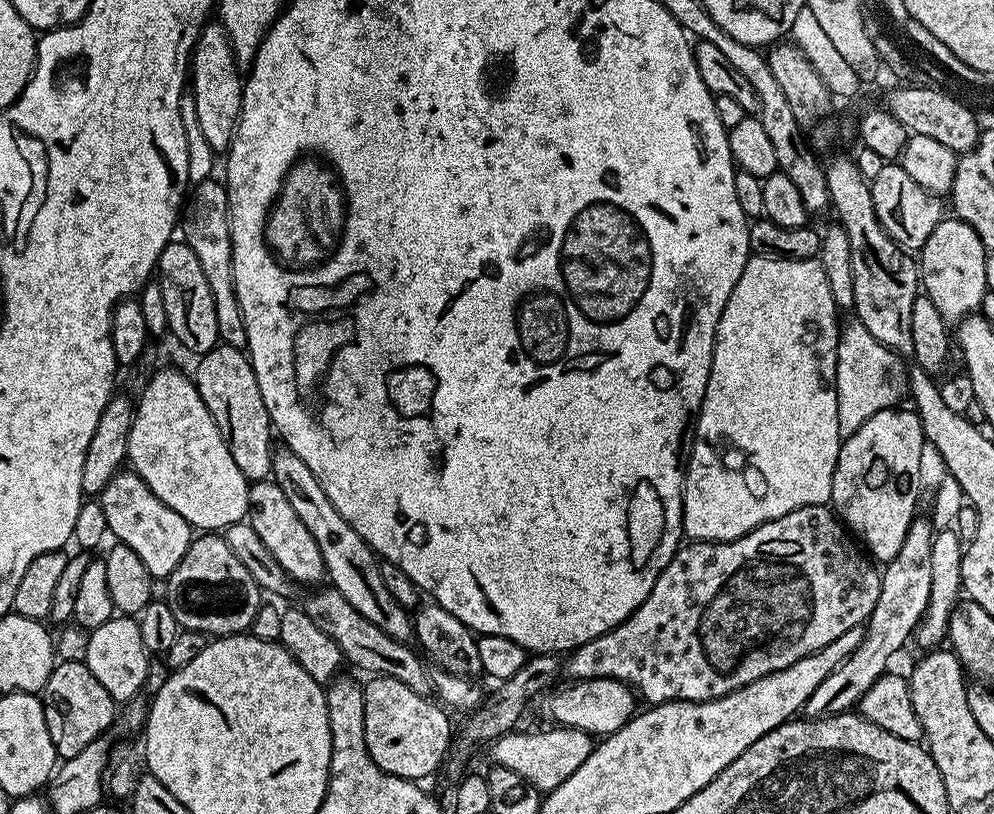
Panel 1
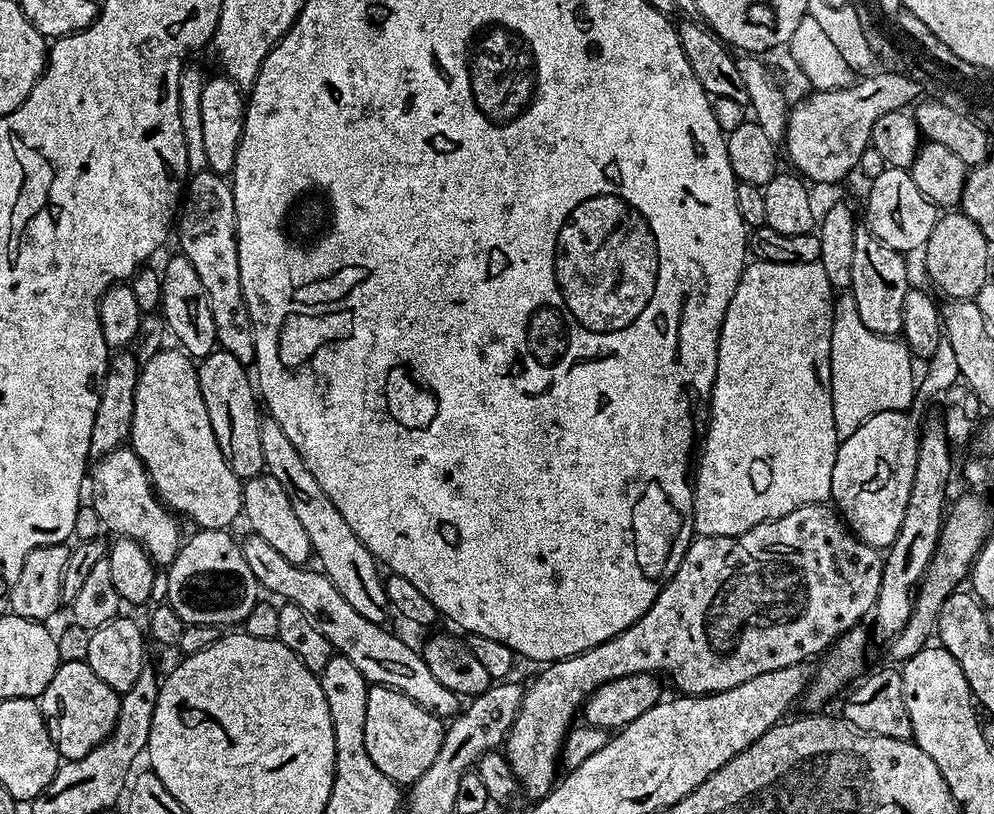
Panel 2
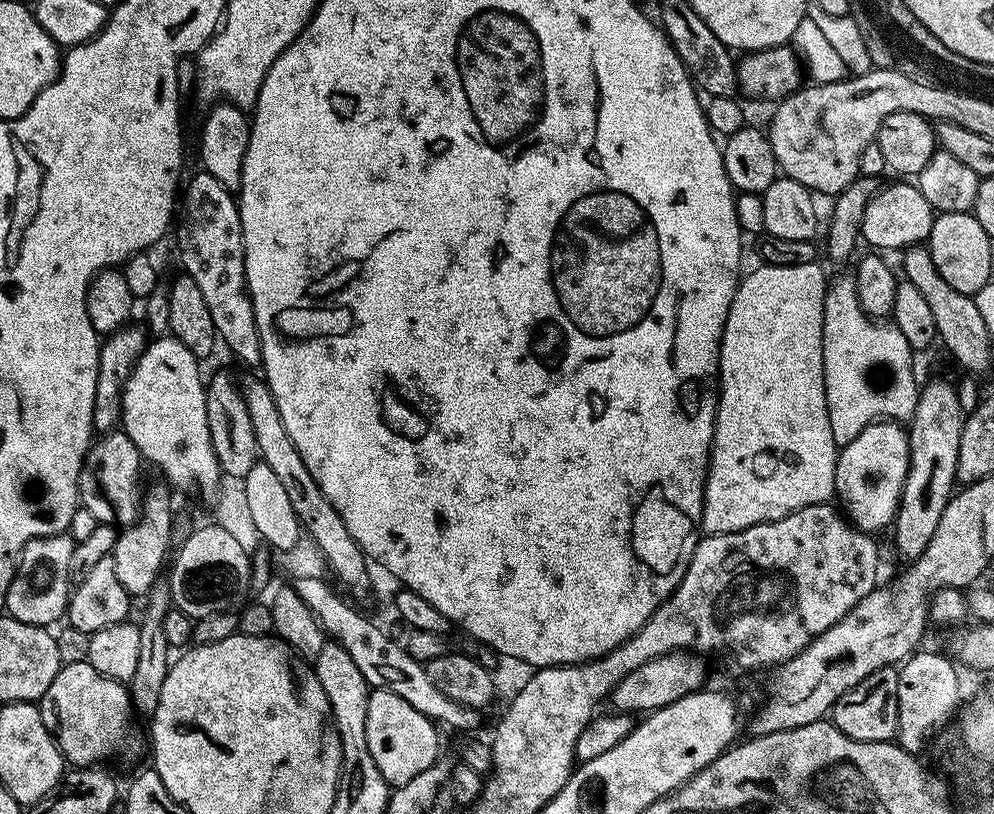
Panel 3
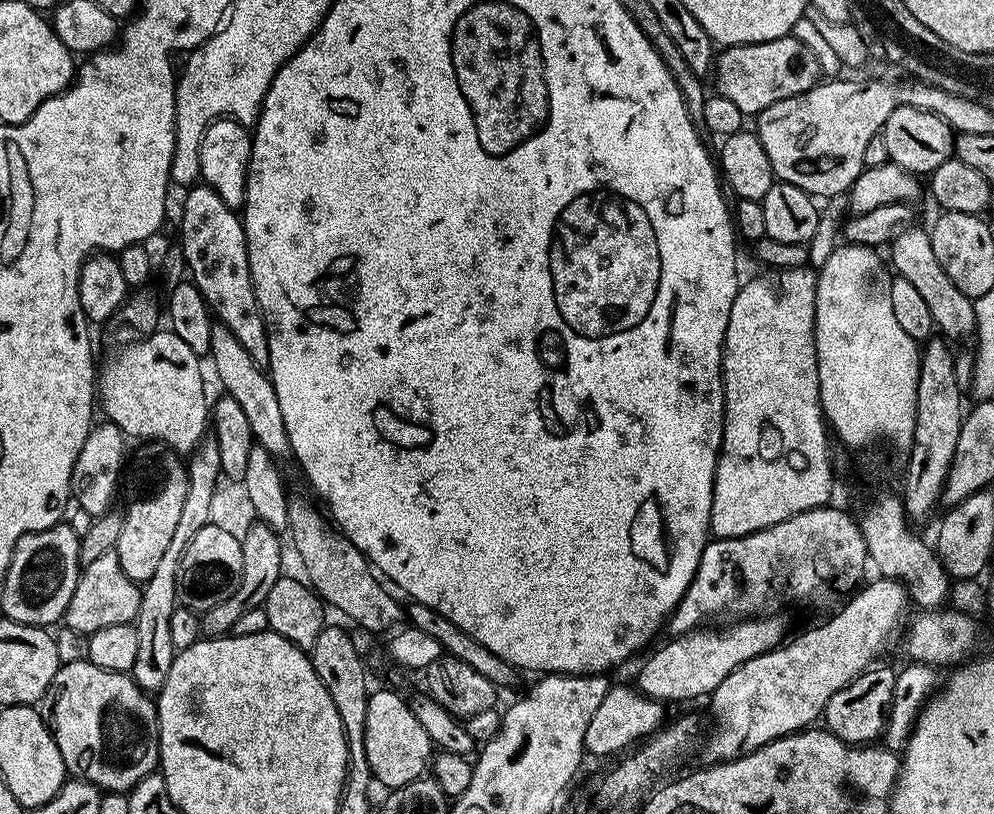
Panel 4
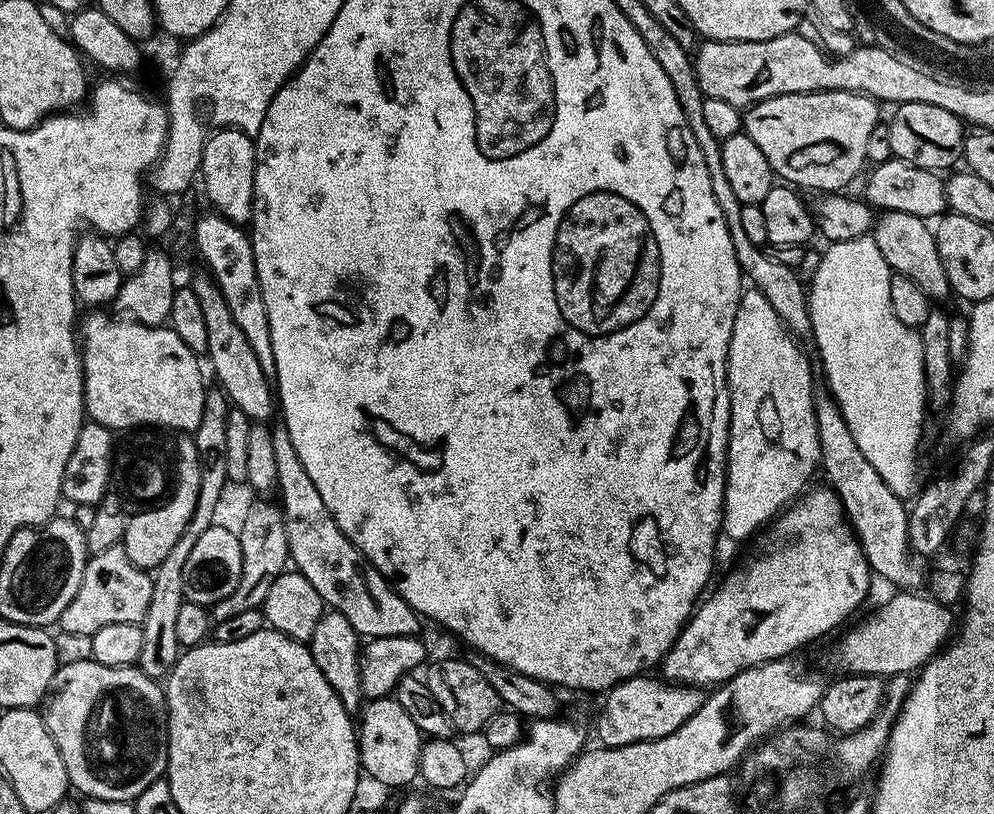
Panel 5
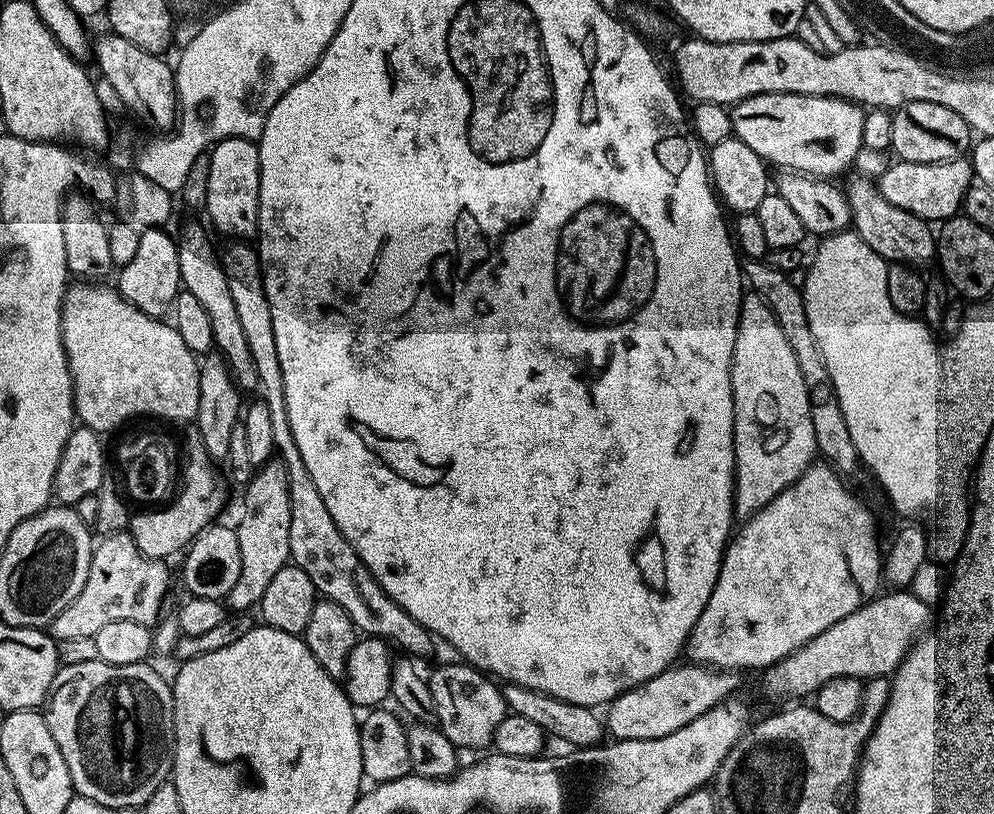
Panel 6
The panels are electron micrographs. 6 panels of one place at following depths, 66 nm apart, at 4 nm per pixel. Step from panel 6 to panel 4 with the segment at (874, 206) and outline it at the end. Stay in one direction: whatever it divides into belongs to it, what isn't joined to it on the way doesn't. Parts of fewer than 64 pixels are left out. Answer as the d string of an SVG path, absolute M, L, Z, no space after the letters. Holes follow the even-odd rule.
M909 226L904 231L899 232L890 241L892 248L892 268L891 271L897 276L906 278L906 282L911 282L918 289L918 295L926 302L930 309L930 318L934 318L936 323L935 331L941 337L949 341L964 340L973 335L976 330L976 306L973 297L962 294L954 282L950 282L946 270L942 270L941 264L934 258L934 246L931 235L924 232L917 226Z

